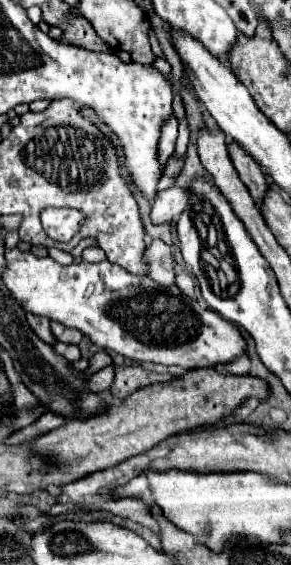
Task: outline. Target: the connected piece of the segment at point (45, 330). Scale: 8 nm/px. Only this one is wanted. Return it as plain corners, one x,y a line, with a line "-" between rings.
27,314
27,322
29,326
35,330
35,334
47,342
47,344
57,344
57,338
51,334
51,320
49,318
39,318
37,314

